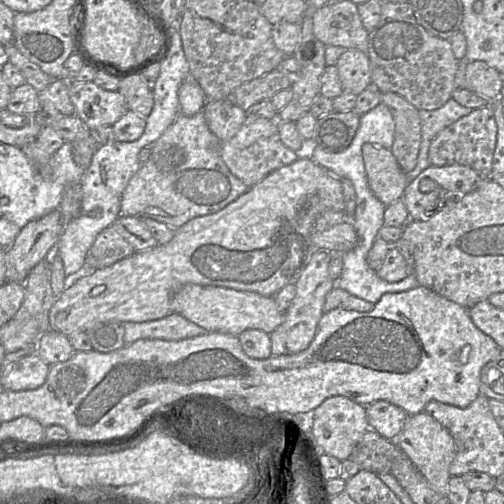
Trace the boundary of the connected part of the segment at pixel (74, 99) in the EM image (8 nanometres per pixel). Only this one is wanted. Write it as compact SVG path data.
M93 81L69 83L69 98L75 115L95 132L104 126L113 126L127 111L125 98L119 91L108 91Z

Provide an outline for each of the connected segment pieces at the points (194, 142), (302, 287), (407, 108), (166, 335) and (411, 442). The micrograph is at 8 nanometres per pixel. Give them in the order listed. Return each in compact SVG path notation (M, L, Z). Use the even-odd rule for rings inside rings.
M199 111L190 117L179 113L174 122L164 131L160 138L147 146L151 149L153 148L152 153L163 153L164 147L179 145L186 151L186 160L170 172L161 172L158 170L152 160L148 160L142 164L130 179L122 194L119 216L151 218L174 229L178 229L189 220L195 217L213 214L236 200L248 191L249 187L234 176L222 160L220 143L221 140L210 131L203 111Z
M321 249L315 250L309 263L295 280L296 295L284 313L284 321L270 334L273 356L299 353L305 350L314 339L323 315L326 295L335 287L335 280L329 274L329 264L334 255L341 254Z
M381 93L381 103L385 104L395 122L395 136L391 152L405 173L417 165L421 144L421 119L419 110L404 97L393 93Z
M172 313L152 321L123 324L125 345L132 344L139 339L182 340L208 333L206 329L179 313Z
M426 411L408 415L396 443L424 476L432 488L441 496L448 494L450 465L456 455L455 441L450 432Z

